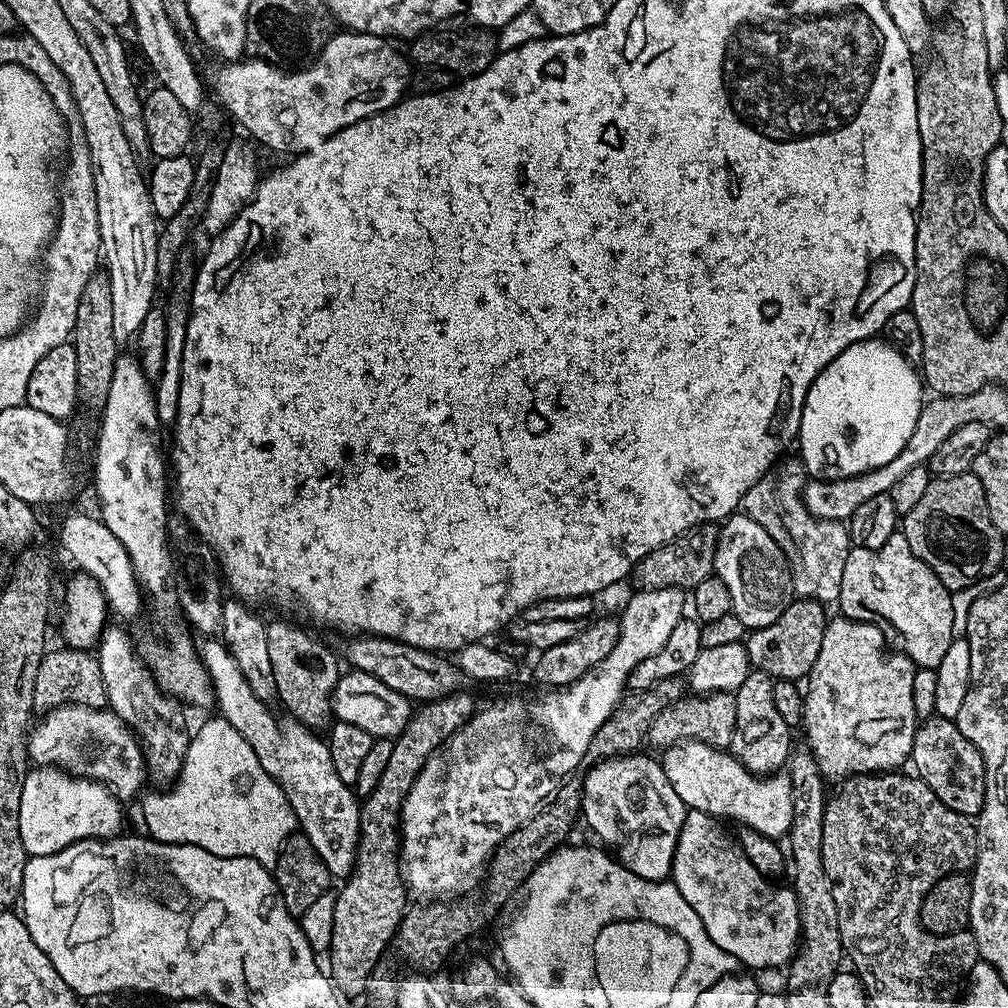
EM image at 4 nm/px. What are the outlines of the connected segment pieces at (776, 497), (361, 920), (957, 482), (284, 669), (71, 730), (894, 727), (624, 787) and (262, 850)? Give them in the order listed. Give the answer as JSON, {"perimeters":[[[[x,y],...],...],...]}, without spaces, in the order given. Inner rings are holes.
{"perimeters":[[[[799,459],[787,460],[777,463],[758,482],[754,482],[754,486],[750,486],[750,490],[744,496],[742,508],[747,516],[754,518],[754,522],[758,522],[758,526],[768,531],[770,538],[778,542],[778,546],[788,557],[788,566],[792,574],[791,591],[797,597],[805,600],[818,600],[821,604],[828,606],[831,605],[831,600],[833,603],[840,599],[842,569],[846,567],[850,547],[848,529],[839,520],[817,520],[805,510],[802,495],[806,483],[804,466]]],[[[459,691],[441,700],[421,703],[413,711],[408,725],[395,737],[390,750],[390,762],[386,770],[382,770],[378,786],[369,796],[363,797],[356,869],[336,892],[334,935],[330,938],[326,953],[330,979],[345,997],[369,991],[370,981],[377,971],[376,963],[395,941],[404,914],[410,907],[408,890],[400,874],[400,807],[404,805],[404,796],[410,786],[414,786],[416,776],[428,758],[436,753],[445,740],[459,733],[464,727],[464,721],[477,711],[475,698],[464,695],[463,691]]],[[[972,471],[933,478],[914,510],[902,518],[902,534],[910,542],[910,550],[934,570],[951,593],[971,589],[980,572],[984,576],[994,575],[1004,560],[1005,537],[994,530],[994,522],[990,522],[986,511],[982,482]]],[[[276,620],[271,621],[268,624],[268,629],[266,630],[266,647],[270,654],[270,667],[274,670],[274,686],[276,687],[275,699],[277,701],[281,700],[284,703],[284,708],[291,716],[293,720],[299,720],[301,724],[304,724],[307,728],[313,730],[324,730],[329,727],[333,723],[334,717],[332,715],[332,691],[336,689],[336,683],[340,681],[342,675],[342,667],[340,668],[341,661],[338,659],[336,661],[336,656],[331,652],[330,649],[327,648],[326,645],[323,644],[322,641],[318,640],[316,637],[311,636],[310,633],[306,632],[304,629],[299,628],[296,624],[287,624],[284,620]]],[[[63,704],[61,708],[47,713],[40,725],[28,733],[28,759],[33,765],[45,768],[58,768],[68,775],[86,780],[97,780],[105,784],[117,800],[127,802],[146,780],[146,752],[135,732],[118,714],[108,708],[87,708],[81,704]]],[[[839,614],[827,621],[822,648],[806,677],[806,691],[803,693],[802,732],[808,735],[806,747],[814,754],[821,775],[829,781],[839,782],[850,776],[894,772],[909,763],[918,723],[914,710],[916,670],[916,665],[907,654],[886,647],[878,626],[861,620],[847,620]]],[[[645,754],[613,756],[611,760],[593,763],[592,769],[584,776],[584,792],[580,796],[580,810],[583,823],[588,823],[596,831],[601,845],[615,856],[638,878],[667,881],[672,874],[674,850],[678,846],[678,834],[682,830],[686,811],[682,798],[674,794],[674,786],[664,773],[664,765],[659,759],[651,760]]],[[[219,714],[213,716],[213,720],[206,721],[189,739],[184,765],[182,766],[180,775],[176,777],[174,783],[171,785],[171,788],[173,787],[172,792],[164,792],[168,790],[156,790],[160,792],[156,792],[153,796],[145,798],[144,824],[148,827],[145,828],[147,835],[160,844],[193,844],[202,850],[210,850],[210,854],[254,858],[260,864],[275,865],[276,860],[280,857],[280,850],[288,840],[288,837],[297,831],[296,816],[292,812],[292,807],[286,798],[286,794],[274,782],[274,778],[270,778],[270,774],[266,774],[266,770],[262,770],[262,762],[258,762],[258,754],[254,754],[254,750],[250,750],[250,742],[246,742],[246,738],[242,738],[242,734],[238,734],[238,730],[234,730],[234,726],[230,726],[230,722],[226,722],[223,716]]]]}

